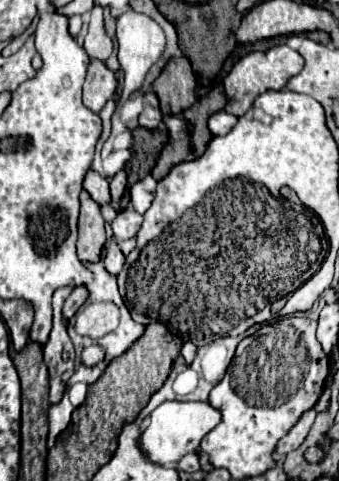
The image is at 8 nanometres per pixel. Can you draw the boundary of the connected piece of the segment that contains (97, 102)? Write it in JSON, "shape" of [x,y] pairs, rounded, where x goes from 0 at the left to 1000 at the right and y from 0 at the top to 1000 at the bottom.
{"shape":[[[274,123],[257,143],[257,164],[245,177],[245,214],[268,231],[292,235],[322,206],[333,206],[345,189],[345,164],[327,143],[310,139],[310,131]]]}

